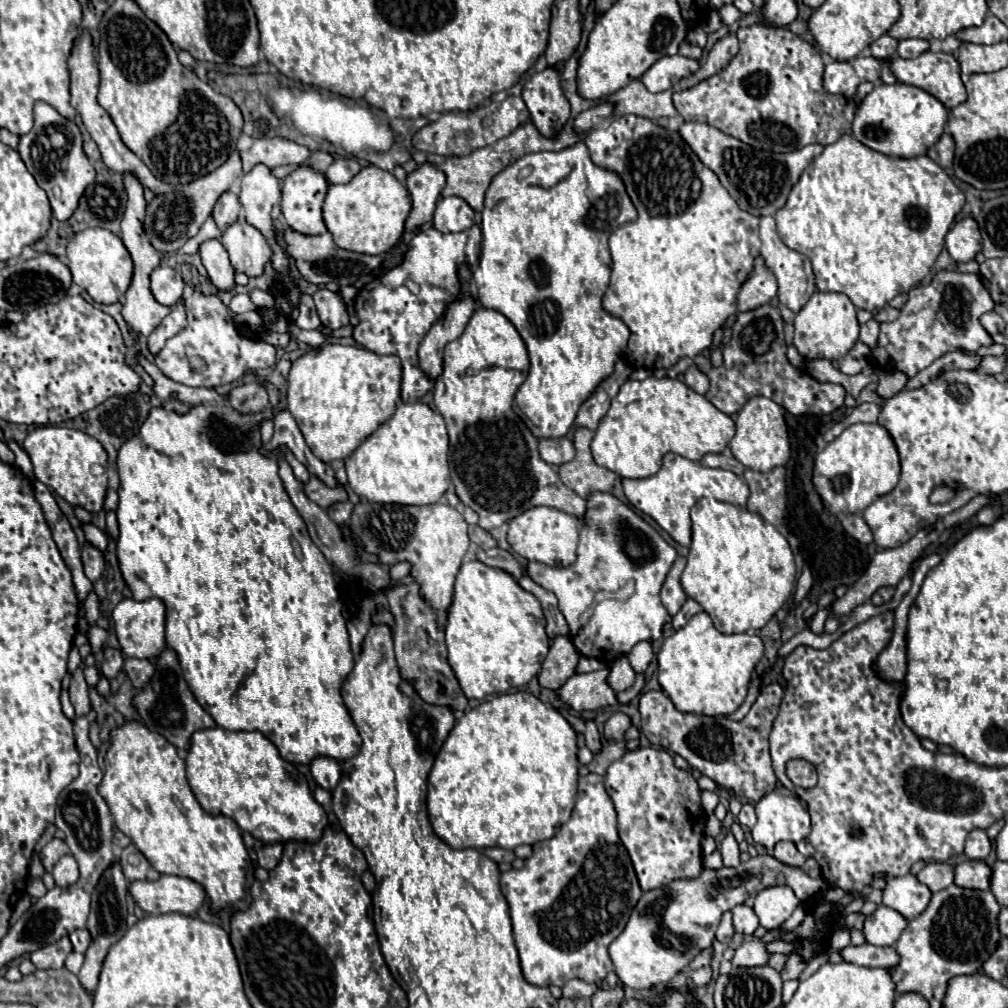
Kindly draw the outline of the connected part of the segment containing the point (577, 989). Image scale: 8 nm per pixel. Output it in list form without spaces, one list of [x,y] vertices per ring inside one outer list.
[[[570,979],[570,981],[562,987],[562,997],[576,1001],[576,999],[580,999],[580,997],[590,997],[596,989],[598,989],[598,985],[584,983],[582,979]]]

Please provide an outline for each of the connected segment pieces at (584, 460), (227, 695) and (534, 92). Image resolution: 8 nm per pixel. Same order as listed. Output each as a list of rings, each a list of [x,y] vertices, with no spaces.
[[[586,427],[576,429],[574,433],[576,457],[570,463],[560,465],[560,473],[558,473],[560,481],[584,499],[588,499],[596,491],[610,493],[616,481],[616,473],[594,463],[590,453],[592,437],[594,437],[592,429],[586,429]]]
[[[216,403],[216,405],[198,405],[194,407],[190,413],[186,415],[178,415],[174,411],[166,411],[164,407],[154,407],[148,415],[148,419],[144,421],[144,425],[140,427],[140,433],[132,439],[132,441],[126,441],[122,447],[120,447],[120,453],[118,453],[118,475],[120,475],[120,489],[118,489],[118,495],[120,495],[120,503],[118,503],[118,509],[116,509],[116,515],[118,515],[118,527],[120,527],[120,537],[118,537],[118,561],[120,561],[120,571],[128,583],[128,587],[132,589],[134,593],[134,599],[136,599],[136,593],[144,593],[144,595],[158,595],[158,599],[164,601],[166,605],[166,643],[178,653],[178,659],[180,659],[180,665],[184,669],[184,679],[188,681],[188,687],[192,689],[192,695],[196,697],[196,701],[214,717],[216,725],[228,729],[228,731],[260,731],[264,737],[268,737],[276,749],[280,751],[282,759],[290,761],[290,763],[302,763],[302,765],[310,765],[316,757],[332,757],[336,761],[348,761],[352,757],[356,757],[360,753],[360,745],[362,745],[362,737],[344,705],[344,699],[342,699],[342,683],[346,679],[346,675],[350,675],[352,667],[354,667],[354,659],[352,659],[352,651],[350,651],[350,639],[348,639],[348,629],[346,629],[346,619],[342,615],[342,601],[340,601],[340,593],[338,593],[338,583],[336,583],[336,573],[334,573],[334,567],[324,559],[324,555],[320,553],[320,549],[312,543],[312,539],[308,537],[308,531],[306,531],[306,525],[302,523],[302,517],[296,513],[296,507],[290,503],[290,497],[284,493],[284,487],[282,487],[282,481],[278,477],[278,465],[274,459],[268,459],[264,455],[258,453],[258,447],[262,445],[260,443],[260,423],[264,419],[272,419],[272,411],[266,409],[264,413],[252,413],[252,415],[240,415],[236,413],[230,405],[226,403]]]
[[[546,69],[528,79],[522,89],[522,99],[532,123],[544,137],[556,137],[570,119],[570,103],[562,93],[556,69]]]

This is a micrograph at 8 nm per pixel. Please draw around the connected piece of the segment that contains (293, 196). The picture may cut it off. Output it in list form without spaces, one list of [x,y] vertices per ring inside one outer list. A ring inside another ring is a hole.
[[[304,165],[304,167],[292,171],[282,181],[282,215],[288,223],[288,227],[302,235],[326,233],[326,225],[322,221],[322,203],[324,203],[326,191],[328,191],[328,181],[324,181],[324,175],[316,173],[312,167]]]

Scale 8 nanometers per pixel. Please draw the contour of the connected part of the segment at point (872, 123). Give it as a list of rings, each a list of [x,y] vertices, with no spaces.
[[[896,81],[894,85],[876,83],[872,93],[864,97],[864,101],[856,111],[852,135],[862,145],[878,153],[890,157],[918,157],[926,155],[928,147],[932,147],[940,139],[940,135],[944,133],[946,119],[948,119],[946,107],[924,89],[900,81]]]

